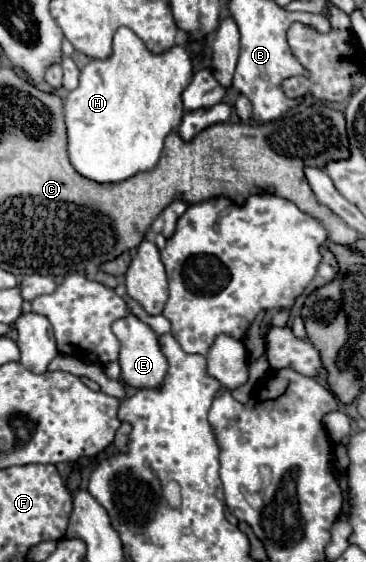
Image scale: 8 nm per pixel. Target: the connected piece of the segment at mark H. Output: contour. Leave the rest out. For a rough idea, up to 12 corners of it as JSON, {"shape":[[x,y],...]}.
{"shape":[[118,28],[64,100],[72,166],[152,170],[184,116],[184,46]]}

